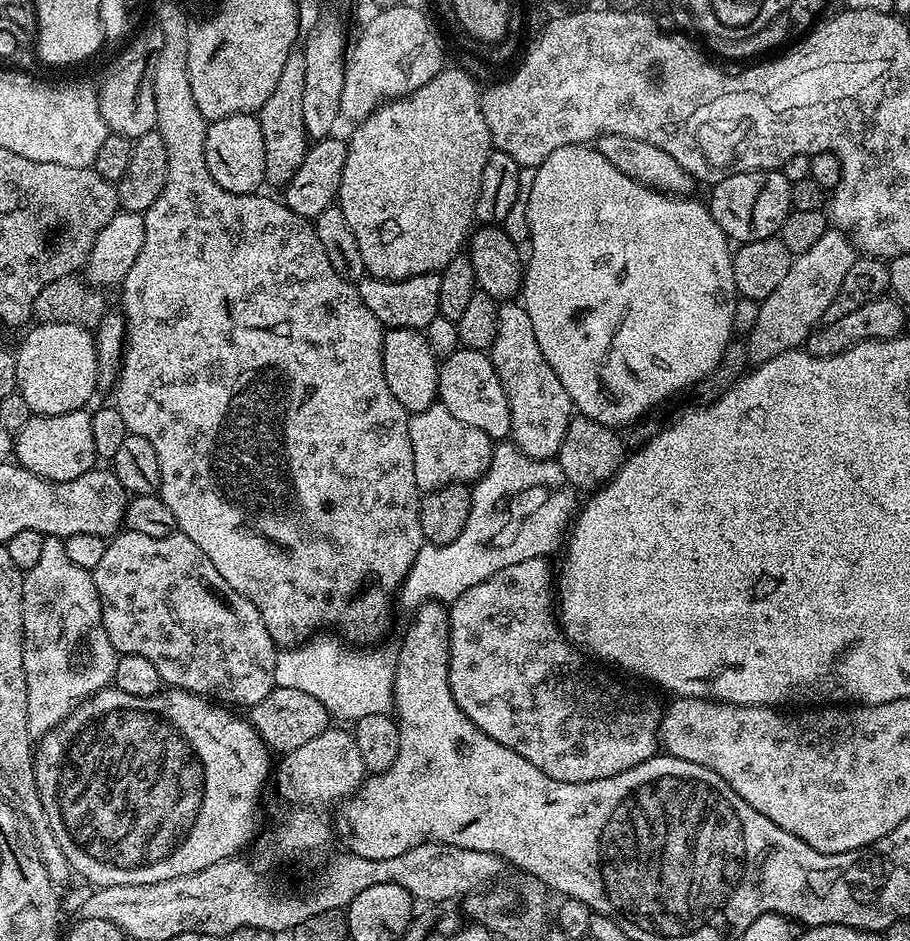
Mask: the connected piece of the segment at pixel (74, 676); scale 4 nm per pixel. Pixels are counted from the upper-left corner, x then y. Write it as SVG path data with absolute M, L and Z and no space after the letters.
M38 558L34 572L23 573L22 582L22 666L26 674L28 729L33 738L57 728L89 696L109 687L118 659L102 622L100 599L91 571L84 573L86 582L80 582L72 574L70 578L50 582L52 586L44 580L46 586L42 588L40 576L36 578L36 570L38 574L42 570L40 566L44 566L42 558Z

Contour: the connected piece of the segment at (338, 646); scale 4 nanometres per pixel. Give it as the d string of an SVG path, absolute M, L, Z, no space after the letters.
M313 634L307 640L277 651L274 682L277 688L302 690L326 706L329 717L355 722L366 714L389 714L393 711L392 687L396 658L384 648L360 646L347 648L336 634Z

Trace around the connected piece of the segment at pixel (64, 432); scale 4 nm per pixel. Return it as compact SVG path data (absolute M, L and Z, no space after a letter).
M84 408L66 414L33 414L30 422L14 433L14 460L34 475L54 482L70 482L91 472L98 464L91 415L86 414Z

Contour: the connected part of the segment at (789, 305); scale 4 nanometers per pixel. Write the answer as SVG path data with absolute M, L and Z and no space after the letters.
M830 230L822 234L822 238L806 250L806 254L795 257L778 290L774 290L770 298L759 301L757 321L746 334L749 361L758 365L770 358L778 358L778 354L789 352L791 348L800 348L823 321L826 306L830 306L830 302L834 302L834 294L842 290L846 270L854 266L856 259L858 249L843 230Z

